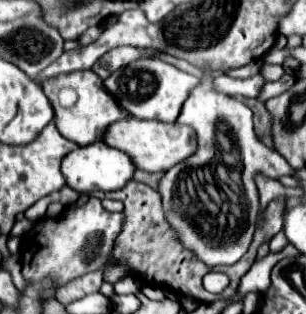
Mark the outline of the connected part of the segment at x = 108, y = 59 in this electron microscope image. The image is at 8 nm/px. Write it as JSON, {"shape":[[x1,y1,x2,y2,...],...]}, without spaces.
{"shape":[[115,47,111,51,107,51,99,63,95,63,93,71,101,77,107,79,113,71,117,71,119,67,131,63,131,59,139,59,139,55,153,55,153,51,145,51,145,49,135,49,135,47]]}

